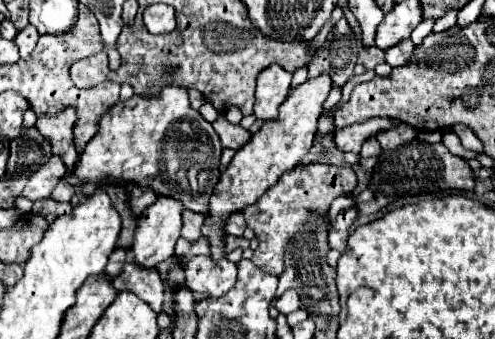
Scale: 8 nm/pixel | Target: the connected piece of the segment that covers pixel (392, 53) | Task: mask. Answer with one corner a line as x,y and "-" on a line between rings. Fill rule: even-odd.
403,39
403,43
397,43
395,47
389,47
385,51
385,61
389,65
393,65
393,67
405,65
409,55
411,55
411,51
413,51
413,41
411,39

